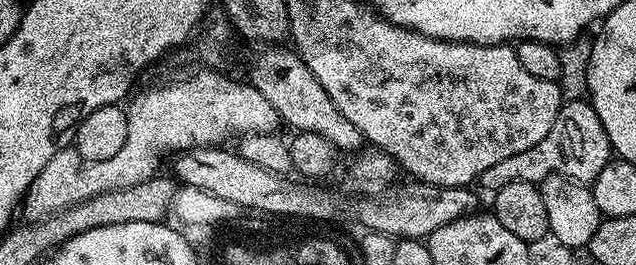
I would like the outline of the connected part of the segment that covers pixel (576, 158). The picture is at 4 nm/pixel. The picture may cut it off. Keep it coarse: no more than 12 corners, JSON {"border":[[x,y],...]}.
{"border":[[587,100],[566,101],[540,146],[499,160],[479,182],[591,184],[613,145]]}

